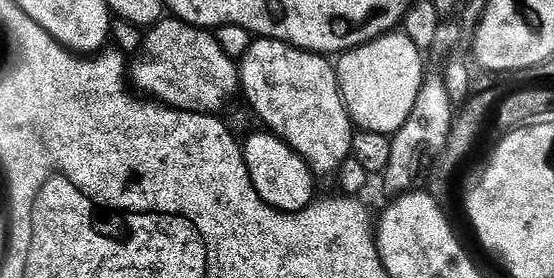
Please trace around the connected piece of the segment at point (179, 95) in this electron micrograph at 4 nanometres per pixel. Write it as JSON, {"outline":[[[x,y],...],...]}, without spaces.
{"outline":[[[165,17],[148,35],[149,40],[137,64],[131,67],[131,79],[138,92],[156,97],[166,107],[175,107],[179,111],[198,111],[201,115],[221,113],[232,101],[233,94],[238,94],[238,64],[229,59],[223,49],[219,49],[216,34],[193,27],[179,18]]]}

